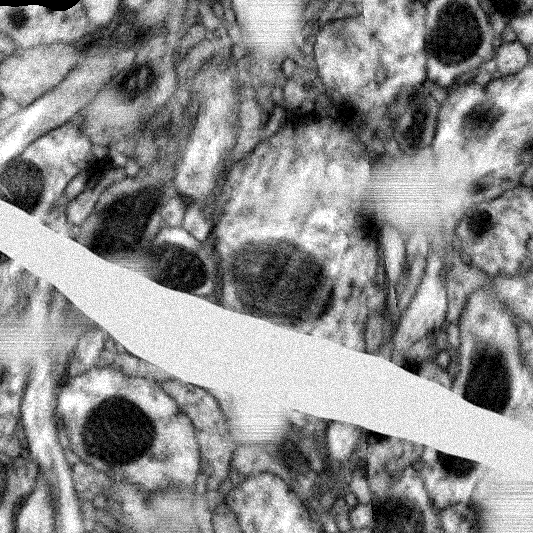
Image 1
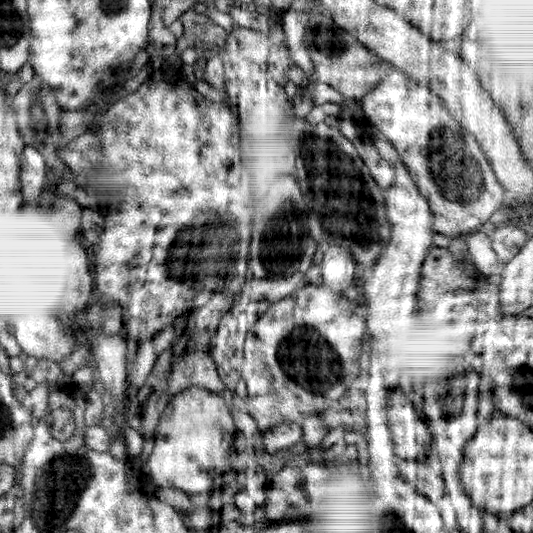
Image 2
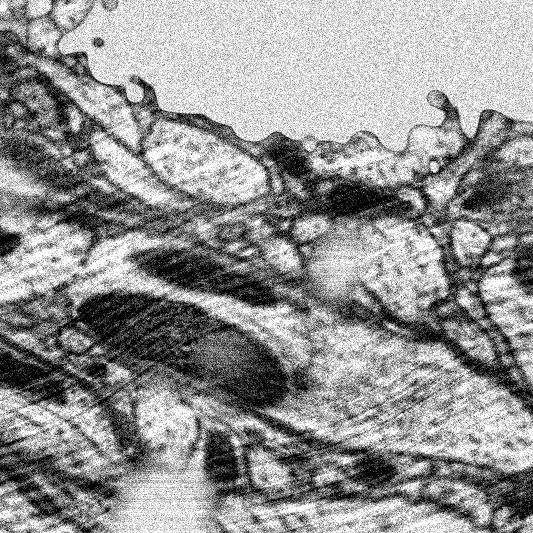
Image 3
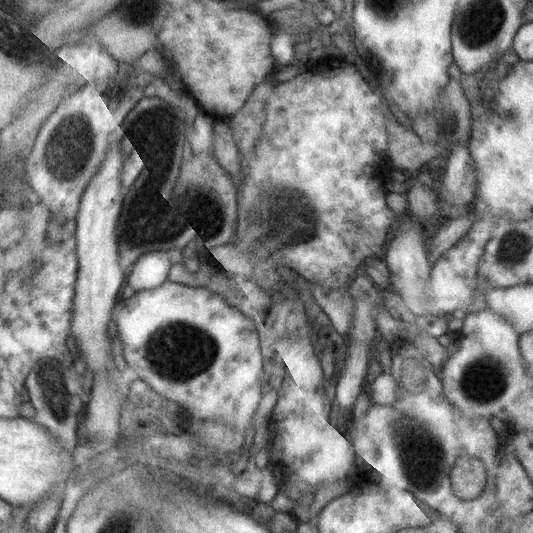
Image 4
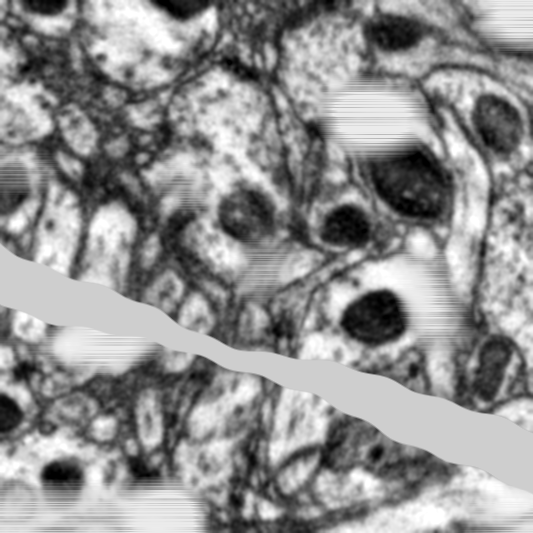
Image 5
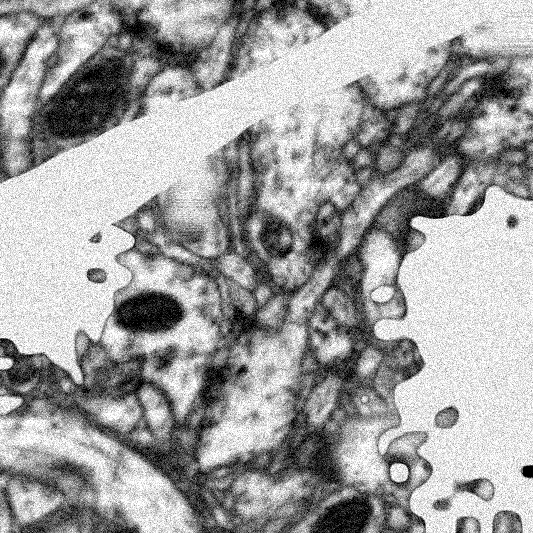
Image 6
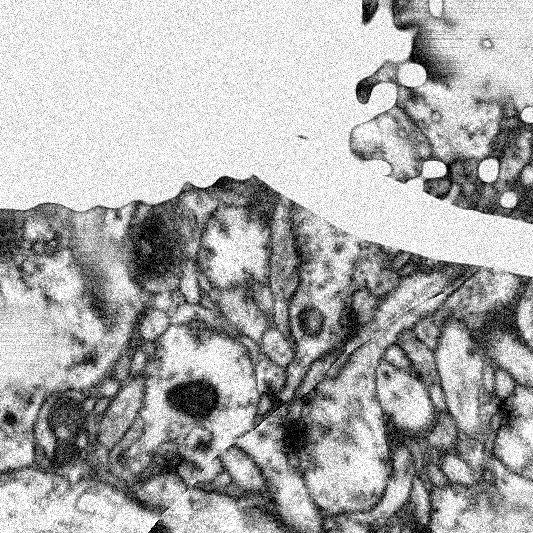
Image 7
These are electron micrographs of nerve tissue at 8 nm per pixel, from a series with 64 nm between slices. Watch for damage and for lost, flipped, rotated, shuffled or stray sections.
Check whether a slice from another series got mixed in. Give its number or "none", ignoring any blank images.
3

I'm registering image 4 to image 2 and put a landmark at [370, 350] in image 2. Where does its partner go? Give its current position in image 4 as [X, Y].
[111, 342]

